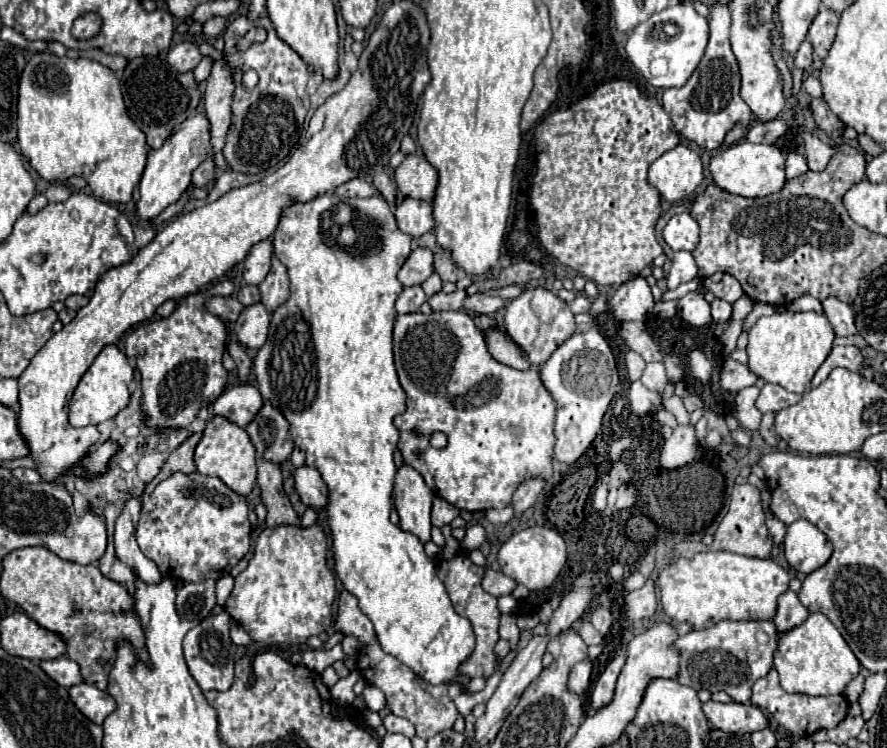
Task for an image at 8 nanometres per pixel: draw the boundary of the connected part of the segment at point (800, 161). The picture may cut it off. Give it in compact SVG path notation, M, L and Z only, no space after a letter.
M788 153L786 157L786 177L788 179L794 179L794 177L800 177L808 171L808 165L806 165L806 159L800 155L800 153Z

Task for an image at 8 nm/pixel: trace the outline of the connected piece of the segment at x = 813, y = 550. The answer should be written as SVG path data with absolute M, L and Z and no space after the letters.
M800 519L788 527L784 553L790 567L794 567L798 573L808 575L820 569L830 559L832 545L818 527L814 527L806 519Z

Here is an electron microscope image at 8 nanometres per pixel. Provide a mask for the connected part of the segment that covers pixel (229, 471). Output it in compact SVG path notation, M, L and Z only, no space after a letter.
M212 417L212 421L206 425L204 437L200 439L196 453L194 453L194 463L196 463L198 473L222 479L238 495L248 495L252 491L252 487L256 485L254 445L242 427L230 423L222 417Z

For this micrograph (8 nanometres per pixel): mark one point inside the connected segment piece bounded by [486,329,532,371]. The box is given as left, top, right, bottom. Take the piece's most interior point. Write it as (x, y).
(503, 349)

